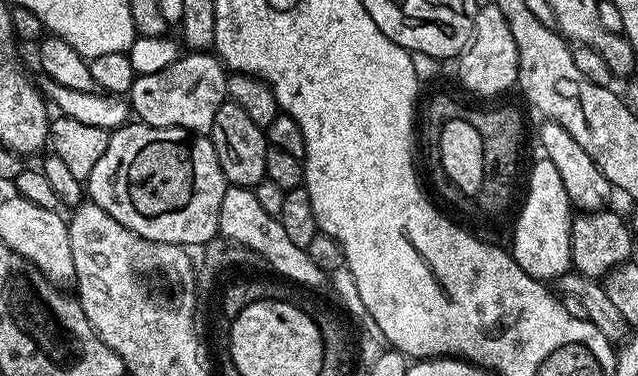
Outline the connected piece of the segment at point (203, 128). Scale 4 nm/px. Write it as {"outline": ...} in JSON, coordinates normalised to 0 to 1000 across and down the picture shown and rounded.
{"outline":[[[295,136],[277,149],[273,168],[266,168],[254,189],[241,189],[235,199],[218,199],[212,207],[204,239],[204,290],[213,301],[221,324],[241,338],[262,343],[292,343],[296,354],[324,356],[335,327],[335,306],[342,285],[350,279],[357,255],[357,207],[353,176],[343,149],[326,136]]]}

